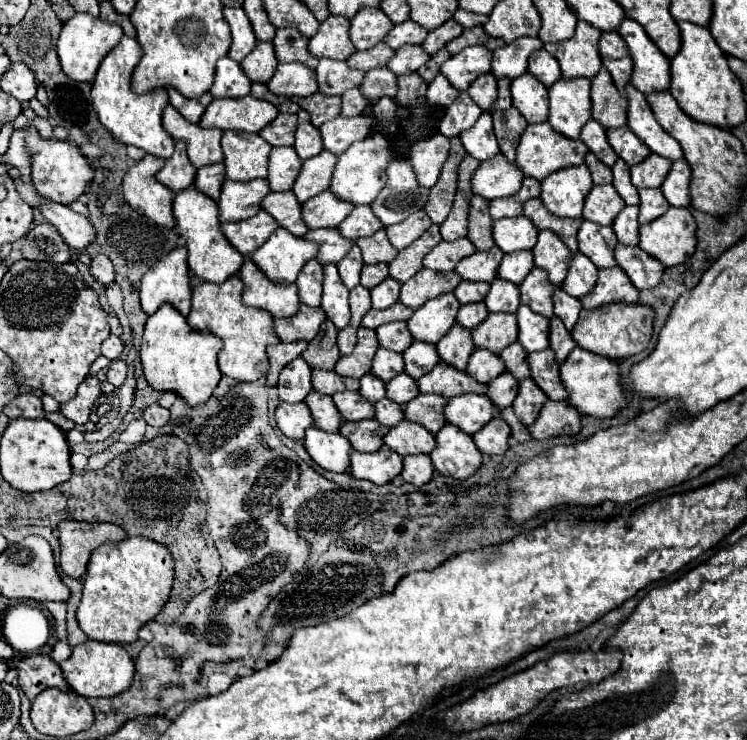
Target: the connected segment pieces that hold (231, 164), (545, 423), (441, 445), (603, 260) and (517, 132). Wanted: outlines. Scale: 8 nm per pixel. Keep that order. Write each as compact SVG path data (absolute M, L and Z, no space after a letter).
M224 131L222 151L226 165L226 179L232 181L250 181L266 177L266 163L270 145L258 135L248 133L248 139L234 131Z
M546 401L538 419L528 425L534 439L550 439L558 435L576 435L580 431L580 415L564 401Z
M444 425L436 433L436 449L430 459L440 475L466 479L480 469L482 453L476 449L472 435L462 433L454 425Z
M584 221L578 231L578 243L580 243L580 251L590 261L594 261L598 269L616 265L614 247L618 241L616 241L612 227L602 227L598 223Z
M510 107L506 111L494 111L492 117L494 117L494 131L496 131L500 151L510 163L514 163L520 135L522 135L522 131L526 129L528 123L518 113L516 107Z

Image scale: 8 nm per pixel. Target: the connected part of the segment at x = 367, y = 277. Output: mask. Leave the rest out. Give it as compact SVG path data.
M386 263L364 265L364 267L362 267L360 285L364 285L366 289L372 289L372 287L376 287L378 283L382 283L386 277L388 277L388 265L386 265Z

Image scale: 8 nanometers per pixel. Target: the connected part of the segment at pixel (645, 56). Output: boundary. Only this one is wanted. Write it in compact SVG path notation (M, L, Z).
M624 19L618 27L618 35L626 41L634 71L630 83L642 93L654 93L668 89L670 85L670 59L664 57L642 25L632 19Z

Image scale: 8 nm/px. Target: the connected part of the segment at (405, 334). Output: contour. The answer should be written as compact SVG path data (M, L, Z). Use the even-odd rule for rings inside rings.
M386 323L386 325L380 325L376 329L376 335L378 335L378 343L380 347L384 349L390 349L390 351L396 351L396 353L402 353L410 347L410 343L414 341L406 323Z

